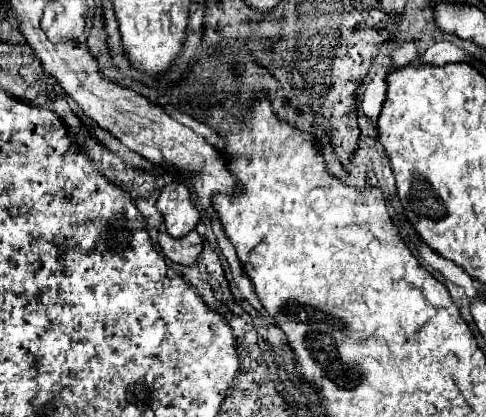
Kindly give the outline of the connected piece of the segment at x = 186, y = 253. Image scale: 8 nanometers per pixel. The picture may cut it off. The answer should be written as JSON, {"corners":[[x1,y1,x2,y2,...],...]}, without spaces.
{"corners":[[163,231,163,233,159,233,159,245,167,259,181,263,181,265,191,265,191,263,195,263,197,255,201,253,203,241,197,231,189,231,185,237,179,237,179,239,175,239,167,231]]}

